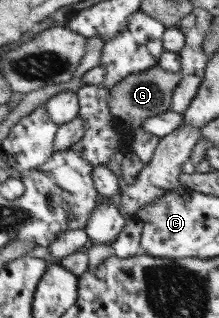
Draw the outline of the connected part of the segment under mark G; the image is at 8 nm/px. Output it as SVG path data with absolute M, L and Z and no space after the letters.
M161 66L151 67L139 73L131 73L118 86L110 90L109 102L112 104L113 116L125 123L130 130L141 128L145 119L169 111L169 107L172 107L175 89L181 79L180 74L169 73Z

